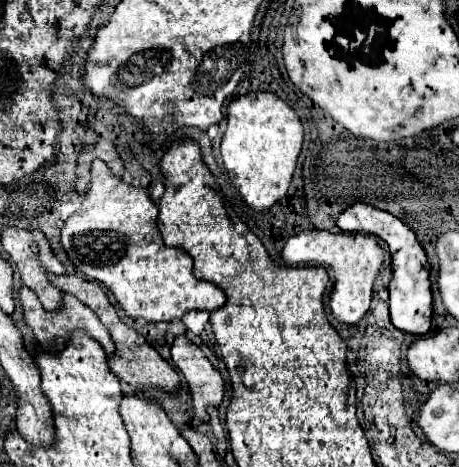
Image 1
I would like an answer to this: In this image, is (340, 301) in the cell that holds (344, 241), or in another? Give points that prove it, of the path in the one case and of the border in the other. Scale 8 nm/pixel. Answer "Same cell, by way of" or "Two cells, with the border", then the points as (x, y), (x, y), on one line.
Same cell, by way of (350, 267)

